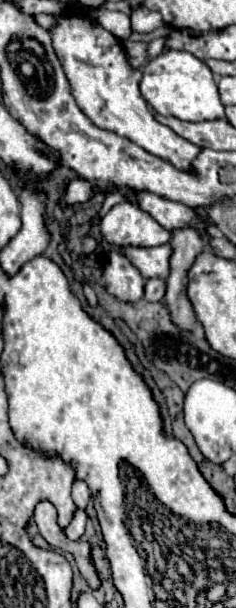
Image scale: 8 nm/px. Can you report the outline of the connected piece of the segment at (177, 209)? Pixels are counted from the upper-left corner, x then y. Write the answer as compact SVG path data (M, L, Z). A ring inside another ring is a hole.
M140 191L140 193L132 195L130 199L136 201L144 211L148 211L168 231L172 231L176 227L188 227L188 225L198 225L204 229L204 221L188 205L170 201L166 197L160 197L160 195L148 193L148 191Z

